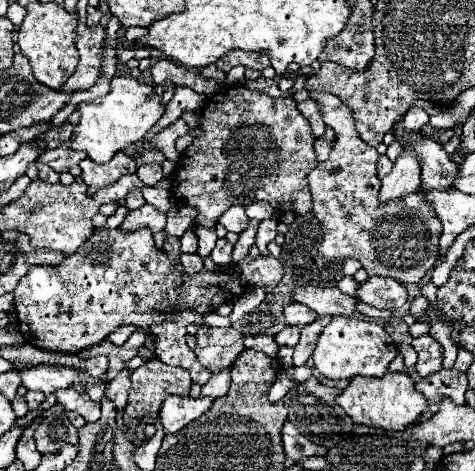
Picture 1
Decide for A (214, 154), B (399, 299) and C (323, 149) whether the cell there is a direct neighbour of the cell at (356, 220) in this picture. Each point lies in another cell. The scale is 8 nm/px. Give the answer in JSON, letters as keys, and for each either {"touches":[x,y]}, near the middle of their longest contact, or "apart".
{"A":{"touches":[309,187]},"B":{"touches":[387,277]},"C":{"touches":[332,144]}}

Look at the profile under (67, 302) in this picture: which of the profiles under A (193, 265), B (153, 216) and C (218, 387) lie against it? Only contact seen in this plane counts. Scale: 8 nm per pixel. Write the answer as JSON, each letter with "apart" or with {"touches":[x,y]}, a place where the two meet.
{"A":{"touches":[190,273]},"B":{"touches":[136,229]},"C":{"touches":[208,380]}}

